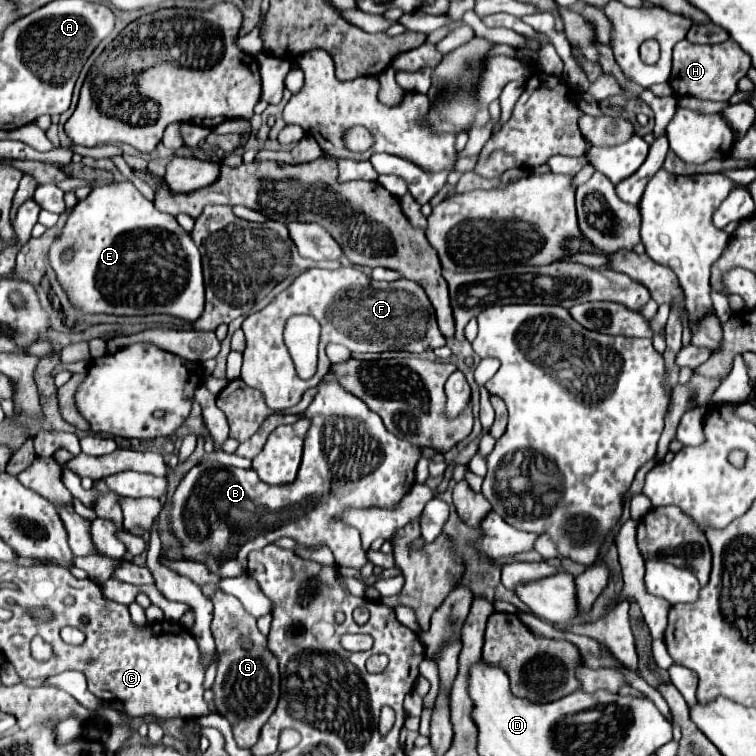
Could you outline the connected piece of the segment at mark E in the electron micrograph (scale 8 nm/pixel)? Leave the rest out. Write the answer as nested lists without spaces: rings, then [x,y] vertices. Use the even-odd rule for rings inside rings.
[[[113,182],[109,186],[93,188],[91,194],[71,212],[59,240],[51,246],[49,260],[73,306],[85,314],[171,314],[183,320],[197,320],[203,314],[205,284],[201,254],[193,238],[177,224],[173,216],[159,212],[153,202],[143,198],[131,182]],[[67,250],[71,250],[71,260],[63,258]]]

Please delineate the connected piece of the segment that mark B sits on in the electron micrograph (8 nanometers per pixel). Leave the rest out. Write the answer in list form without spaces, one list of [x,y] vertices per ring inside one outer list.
[[[335,382],[321,384],[309,408],[301,412],[301,418],[307,418],[311,426],[303,444],[301,468],[297,472],[297,478],[289,484],[271,486],[271,484],[265,484],[253,468],[249,470],[225,468],[219,464],[193,466],[185,474],[175,494],[171,496],[171,504],[167,510],[169,530],[181,542],[181,548],[211,548],[211,554],[205,552],[203,556],[183,550],[185,560],[203,562],[207,564],[211,574],[219,574],[221,578],[235,578],[247,572],[247,554],[253,548],[261,550],[263,546],[283,536],[289,536],[305,546],[315,546],[319,542],[325,542],[331,548],[339,566],[361,568],[367,562],[357,530],[345,524],[337,524],[333,516],[337,516],[341,508],[349,508],[349,506],[357,506],[357,508],[395,506],[407,492],[407,478],[409,478],[409,488],[415,484],[415,464],[421,458],[421,450],[397,438],[395,434],[391,434],[383,426],[379,416],[367,408],[365,402],[341,390],[341,386]]]

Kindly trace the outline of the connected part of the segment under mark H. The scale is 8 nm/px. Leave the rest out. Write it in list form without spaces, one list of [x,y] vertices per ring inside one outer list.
[[[681,40],[673,48],[673,70],[669,82],[675,96],[697,96],[703,100],[727,102],[731,94],[737,92],[737,82],[747,74],[749,68],[751,58],[735,40],[721,44],[691,44],[689,40]]]

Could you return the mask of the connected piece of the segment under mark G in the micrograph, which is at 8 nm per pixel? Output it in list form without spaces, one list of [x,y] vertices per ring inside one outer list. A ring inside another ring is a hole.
[[[215,590],[211,602],[215,604],[211,632],[219,652],[217,676],[213,684],[213,702],[217,714],[229,720],[237,746],[251,748],[259,738],[261,726],[269,720],[279,700],[277,658],[269,652],[267,638],[257,630],[257,622],[253,620],[253,616],[245,612],[245,608],[235,596]]]

